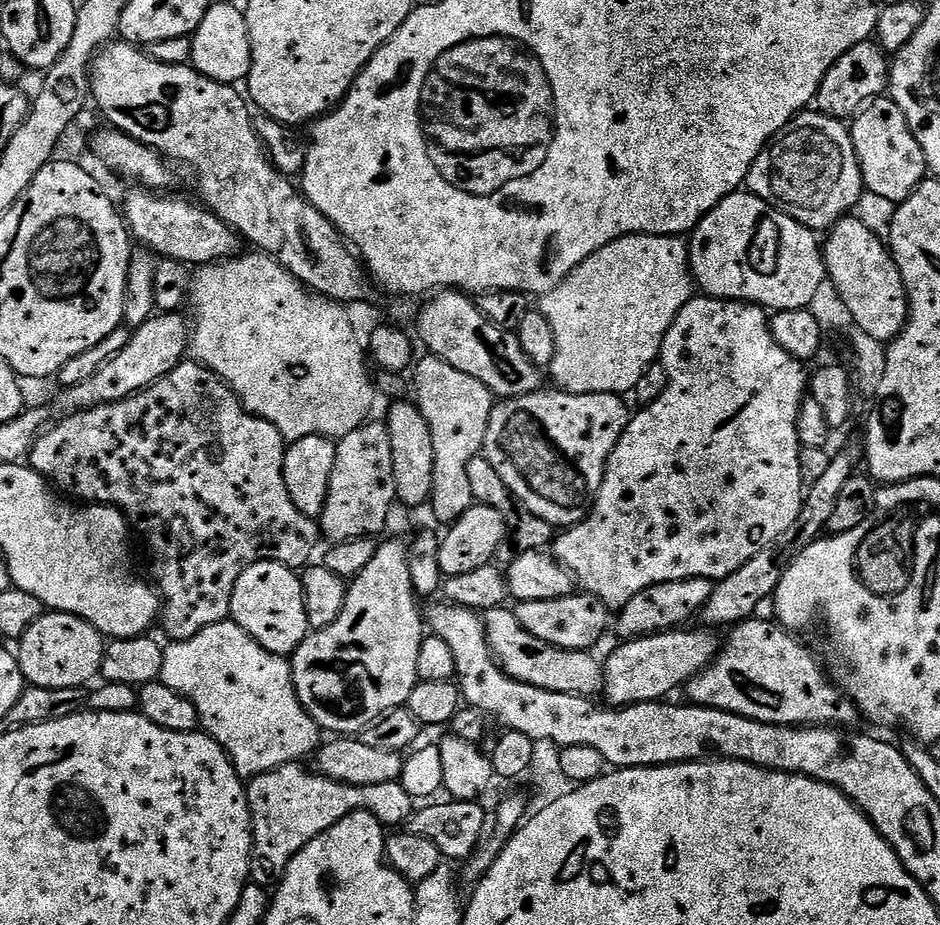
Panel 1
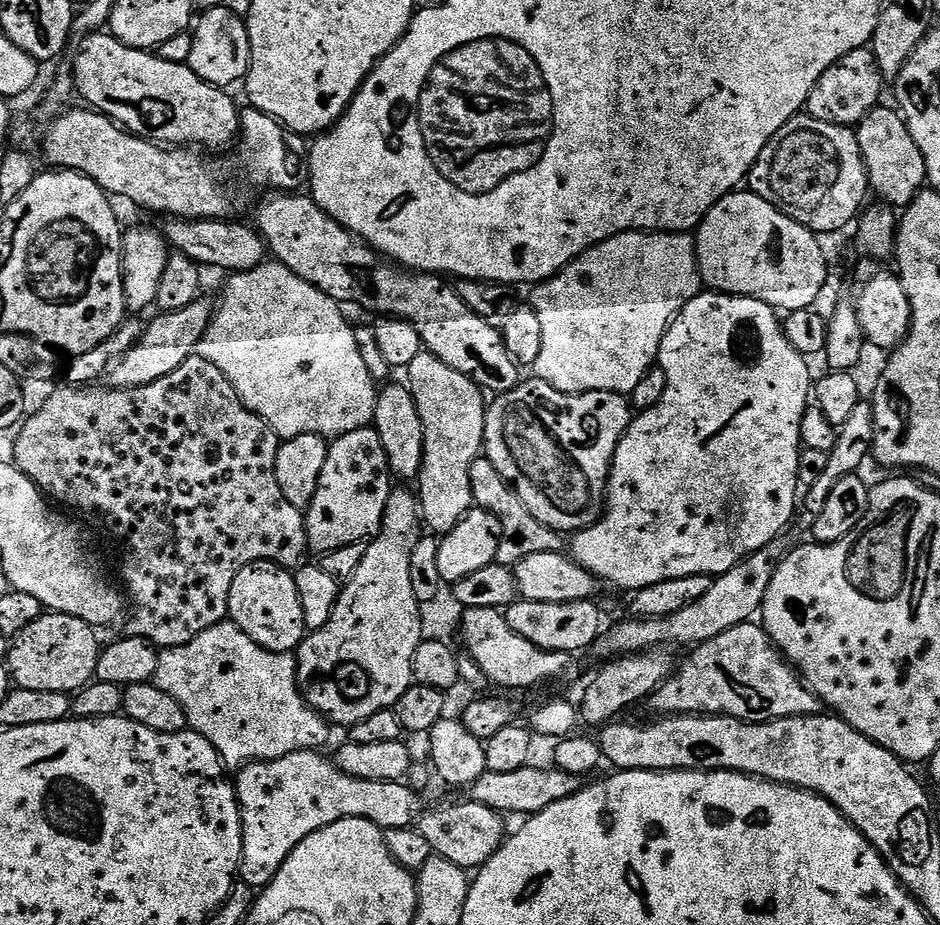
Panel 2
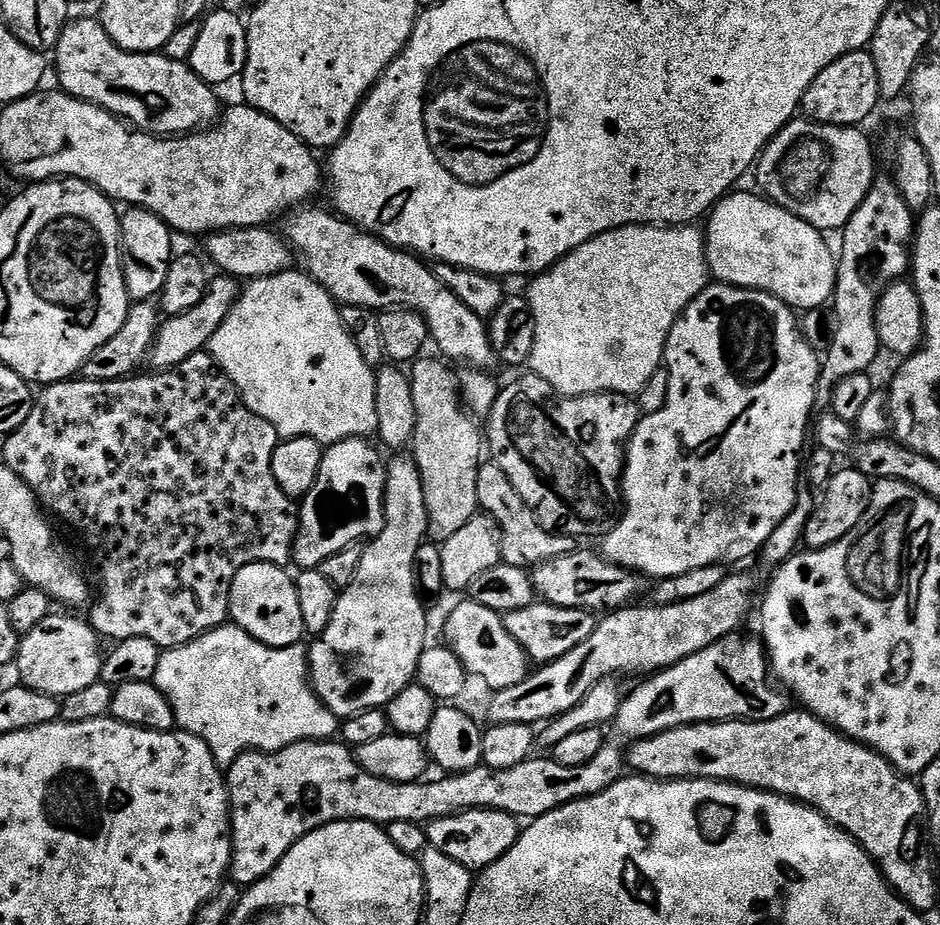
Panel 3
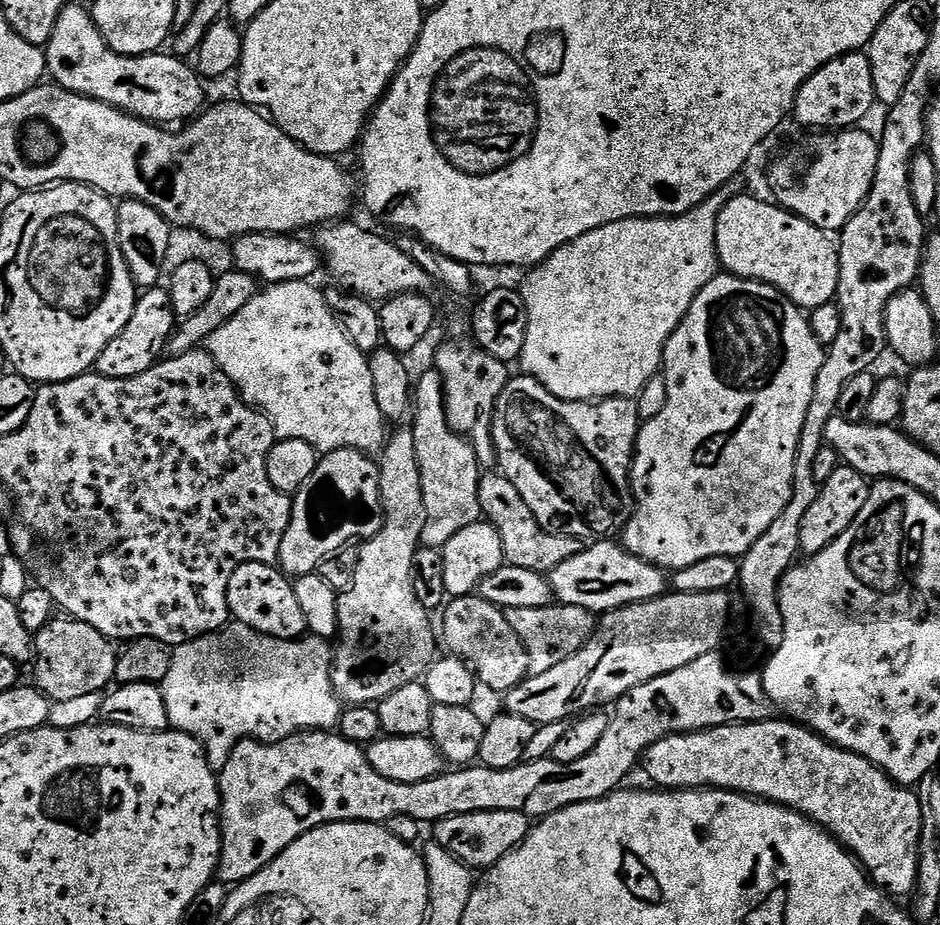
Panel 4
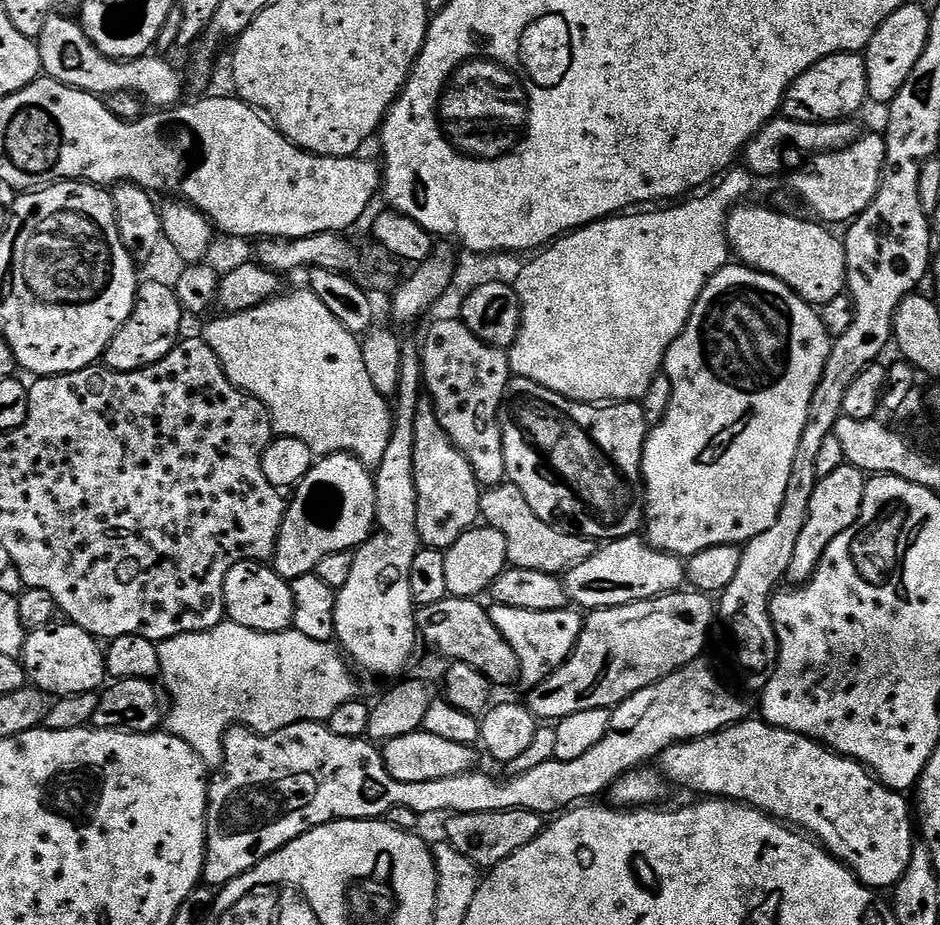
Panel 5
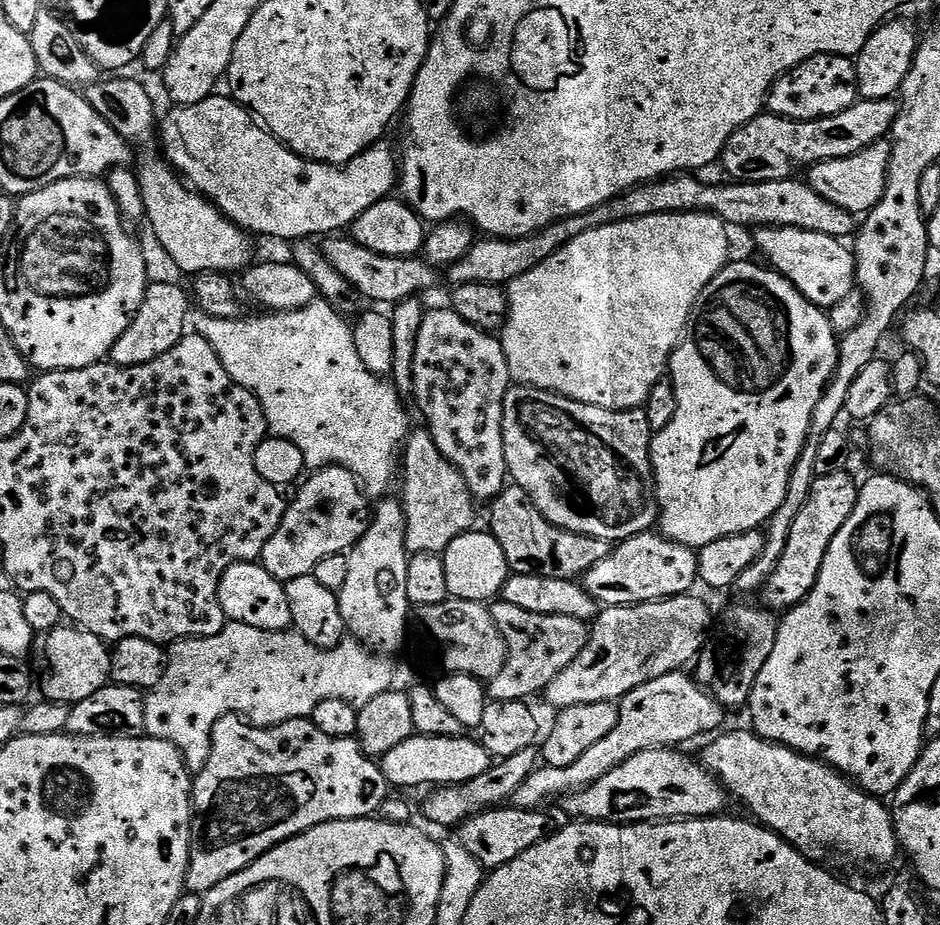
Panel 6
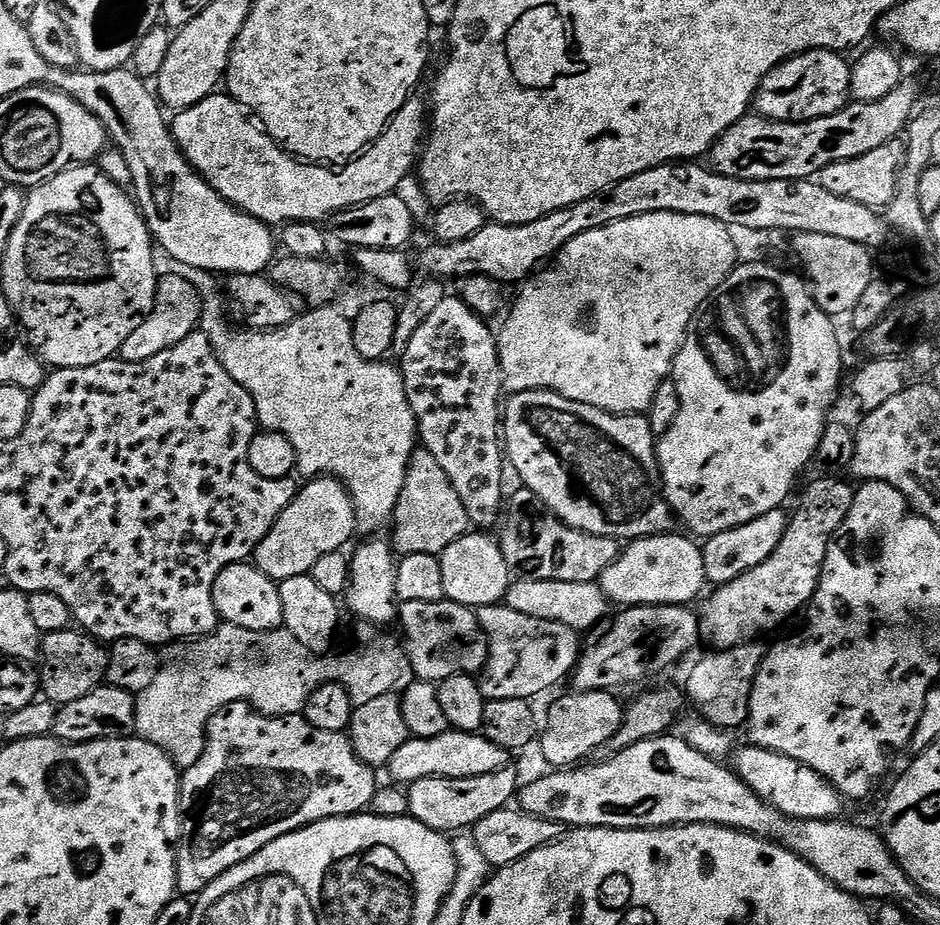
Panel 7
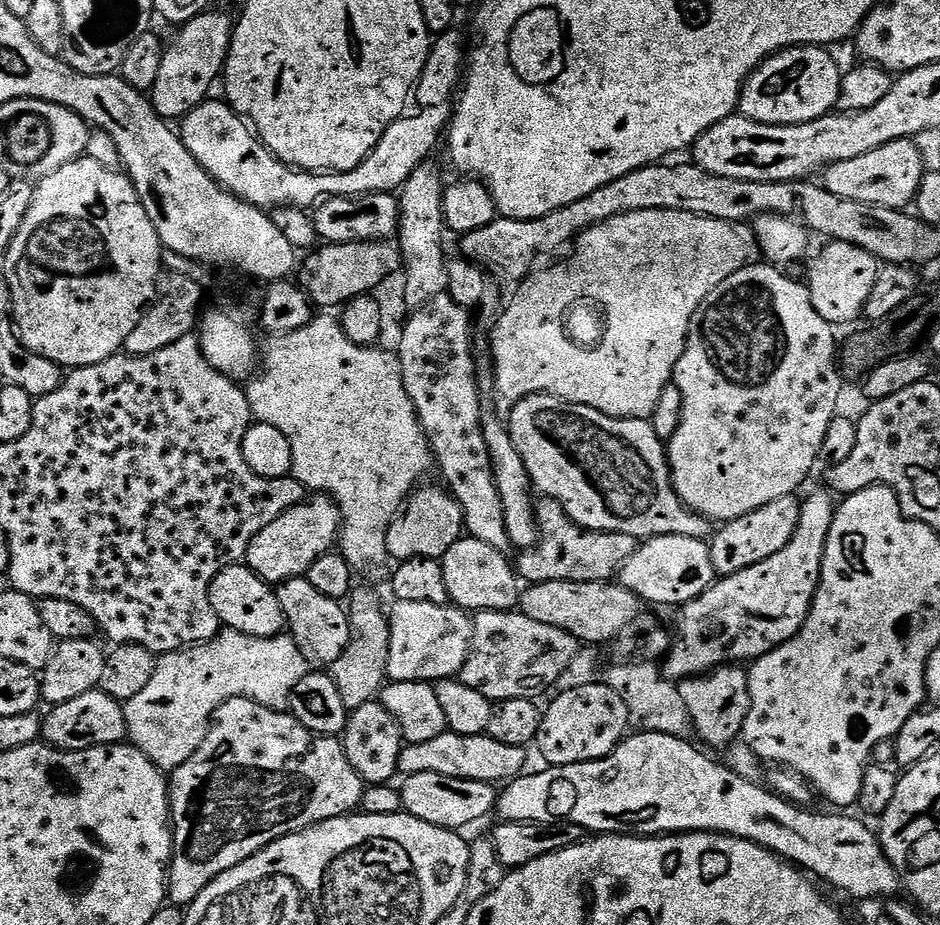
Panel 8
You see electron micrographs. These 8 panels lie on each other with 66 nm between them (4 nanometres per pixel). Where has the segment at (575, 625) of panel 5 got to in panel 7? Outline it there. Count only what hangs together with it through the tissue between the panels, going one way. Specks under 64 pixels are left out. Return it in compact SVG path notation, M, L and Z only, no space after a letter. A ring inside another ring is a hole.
M503 603L492 604L478 612L480 628L488 640L488 661L479 677L485 701L518 698L531 701L532 696L548 692L559 680L567 681L582 651L582 636L562 622L546 622L518 614Z

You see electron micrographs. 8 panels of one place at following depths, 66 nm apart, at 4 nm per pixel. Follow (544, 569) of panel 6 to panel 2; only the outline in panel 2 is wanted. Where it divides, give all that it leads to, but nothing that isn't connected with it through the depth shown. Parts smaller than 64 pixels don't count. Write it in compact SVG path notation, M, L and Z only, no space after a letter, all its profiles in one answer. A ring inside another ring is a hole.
M481 458L470 466L470 490L475 507L485 508L498 522L502 522L502 542L498 546L496 563L515 566L522 558L530 558L530 554L546 554L547 552L564 552L566 540L561 533L550 530L530 514L530 510L518 498L511 484L494 470L494 462Z

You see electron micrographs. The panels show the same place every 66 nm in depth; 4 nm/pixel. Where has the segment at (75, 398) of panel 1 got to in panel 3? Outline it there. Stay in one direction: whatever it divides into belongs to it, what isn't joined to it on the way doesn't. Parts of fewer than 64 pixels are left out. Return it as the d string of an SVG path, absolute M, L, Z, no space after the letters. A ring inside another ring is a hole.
M213 275L208 281L205 296L193 309L186 310L185 313L177 316L169 316L161 323L160 329L156 331L156 340L152 343L150 364L153 365L151 367L156 370L173 368L186 362L186 358L205 351L210 338L214 338L214 334L218 334L218 326L222 326L222 322L226 322L226 314L230 314L241 291L241 281L237 280L235 276Z

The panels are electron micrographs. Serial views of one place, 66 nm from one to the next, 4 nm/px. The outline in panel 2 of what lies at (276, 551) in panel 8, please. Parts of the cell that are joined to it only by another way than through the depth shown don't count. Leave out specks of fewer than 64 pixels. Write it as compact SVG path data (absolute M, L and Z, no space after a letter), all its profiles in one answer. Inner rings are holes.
M375 427L350 430L350 434L335 437L328 446L318 490L306 509L309 549L323 554L371 540L380 531L393 487L394 477L386 458L386 446L382 446L382 438Z

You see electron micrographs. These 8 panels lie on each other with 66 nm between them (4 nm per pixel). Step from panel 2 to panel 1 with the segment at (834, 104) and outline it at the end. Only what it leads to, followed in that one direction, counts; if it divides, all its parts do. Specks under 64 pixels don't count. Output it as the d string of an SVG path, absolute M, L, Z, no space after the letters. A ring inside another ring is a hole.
M866 39L846 54L842 54L842 58L838 58L834 66L830 66L826 78L822 78L820 89L816 92L815 111L835 120L851 121L866 105L885 95L889 75L889 53L871 39Z

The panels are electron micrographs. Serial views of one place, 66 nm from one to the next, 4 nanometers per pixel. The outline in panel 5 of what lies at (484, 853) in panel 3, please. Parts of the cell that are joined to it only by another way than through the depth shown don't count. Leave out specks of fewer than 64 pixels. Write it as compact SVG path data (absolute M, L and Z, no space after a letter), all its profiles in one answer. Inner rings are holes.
M515 808L514 810L498 810L497 812L475 812L462 814L457 812L447 817L448 825L444 832L447 843L458 850L458 854L466 854L470 862L474 862L481 870L490 870L498 862L510 858L522 846L534 842L546 827L546 820L541 813Z

